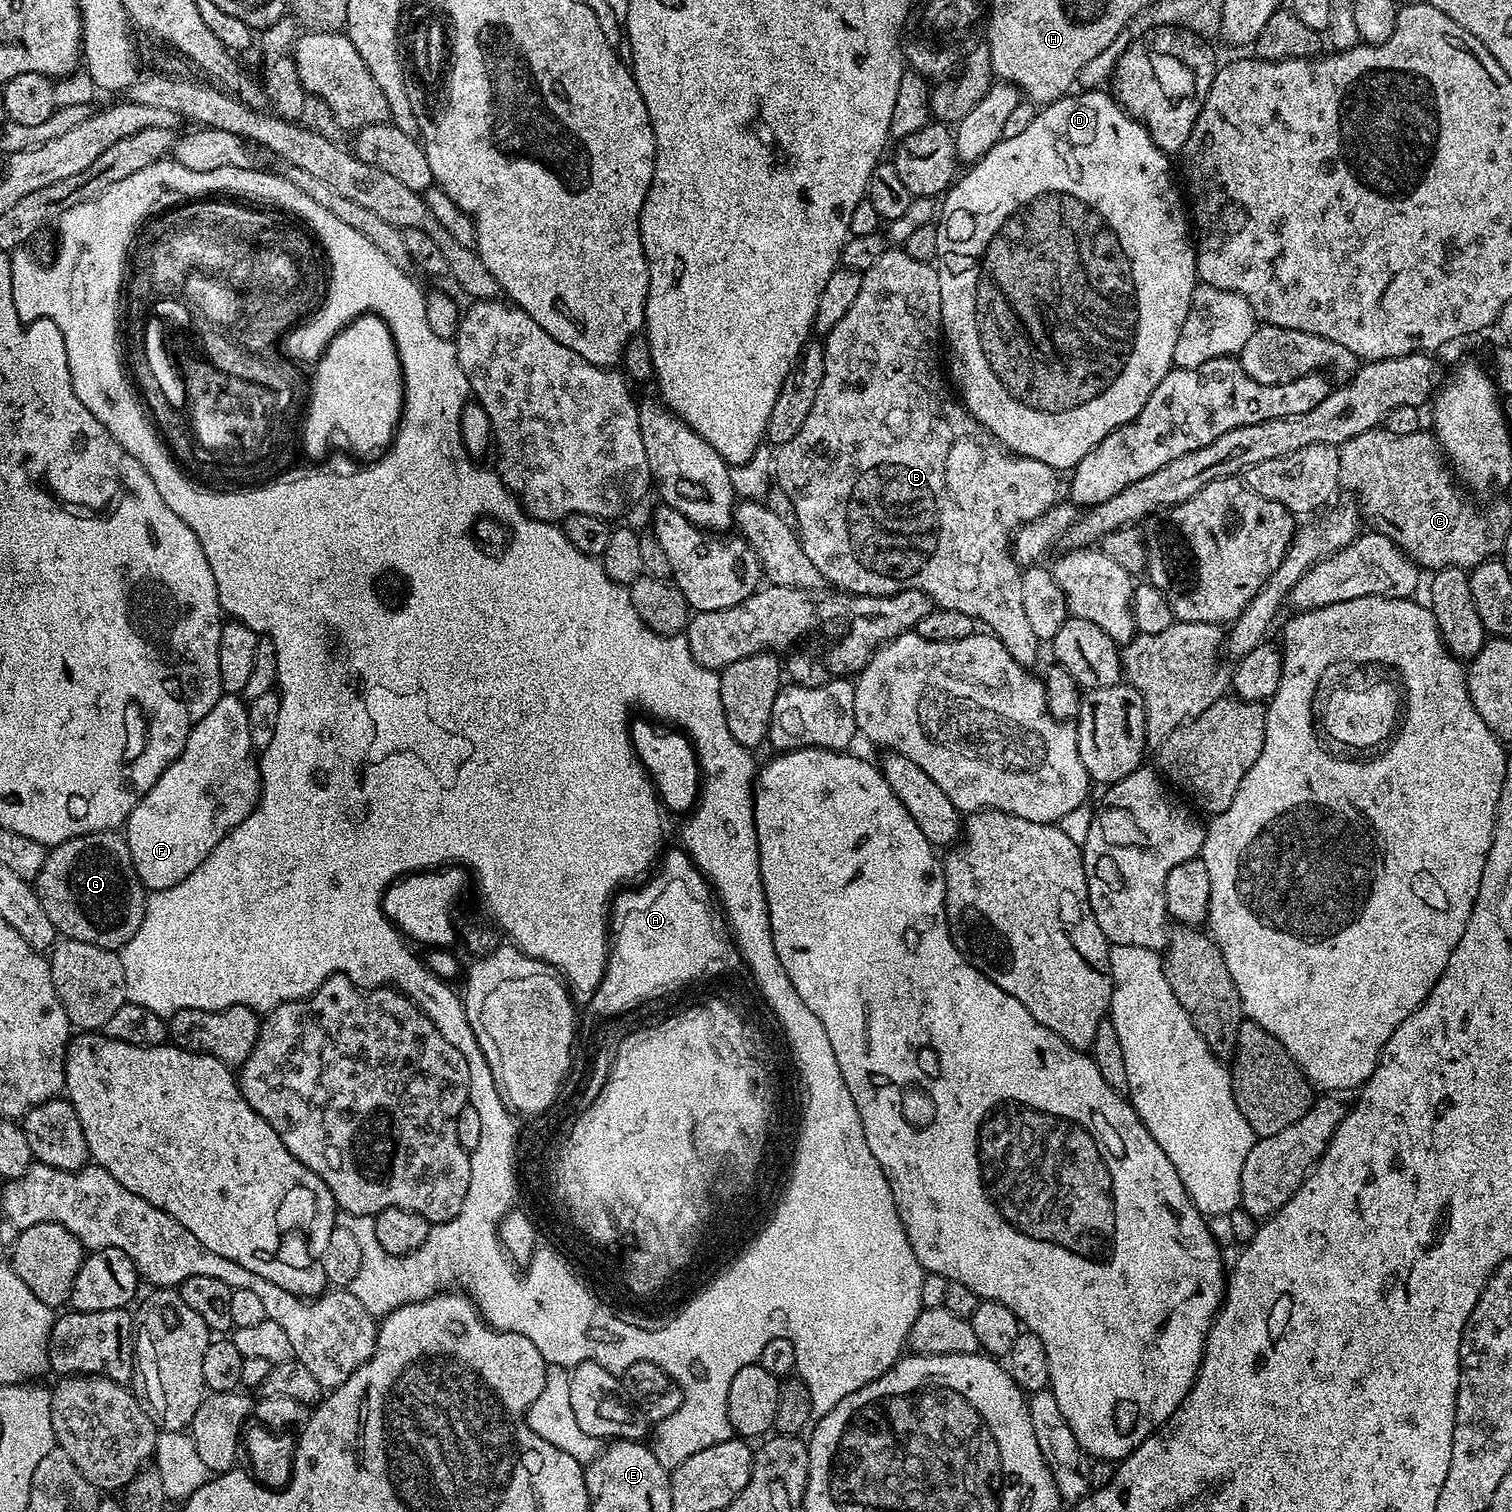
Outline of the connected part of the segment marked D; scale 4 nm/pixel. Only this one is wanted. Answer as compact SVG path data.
M1084 90L1079 93L1081 96L1062 96L1053 104L1043 105L1022 134L997 139L996 145L943 193L944 217L941 220L939 217L936 229L938 254L934 267L942 294L940 327L946 345L946 360L952 363L950 376L954 384L956 379L959 399L969 414L1003 448L1018 456L1046 462L1046 466L1057 470L1075 468L1086 454L1090 454L1090 450L1094 450L1094 446L1098 446L1098 442L1102 442L1102 438L1135 420L1142 406L1146 406L1154 386L1158 386L1158 382L1162 382L1174 367L1174 346L1178 346L1178 334L1182 322L1186 322L1190 298L1198 283L1190 216L1181 189L1178 184L1176 189L1172 181L1173 161L1172 164L1168 161L1171 160L1169 153L1163 152L1153 142L1143 124L1133 120L1105 92Z

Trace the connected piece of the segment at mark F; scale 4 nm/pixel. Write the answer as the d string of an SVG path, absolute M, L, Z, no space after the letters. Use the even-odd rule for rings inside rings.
M236 694L221 695L220 701L212 707L210 714L206 714L206 718L202 718L202 722L198 722L194 726L194 730L190 730L190 738L186 738L186 746L182 750L182 754L178 754L175 762L160 774L158 782L154 786L150 786L148 793L141 798L138 806L134 806L134 810L129 814L126 823L123 825L122 835L130 846L130 858L134 862L134 870L138 874L140 881L144 883L145 889L152 892L161 892L178 882L182 882L182 878L186 878L186 874L194 874L194 870L198 870L198 866L202 866L202 862L206 862L210 850L214 850L214 846L218 846L218 842L222 842L222 838L227 832L234 830L234 826L241 824L251 814L259 801L260 765L257 753L254 751L250 740L248 710L245 701Z

